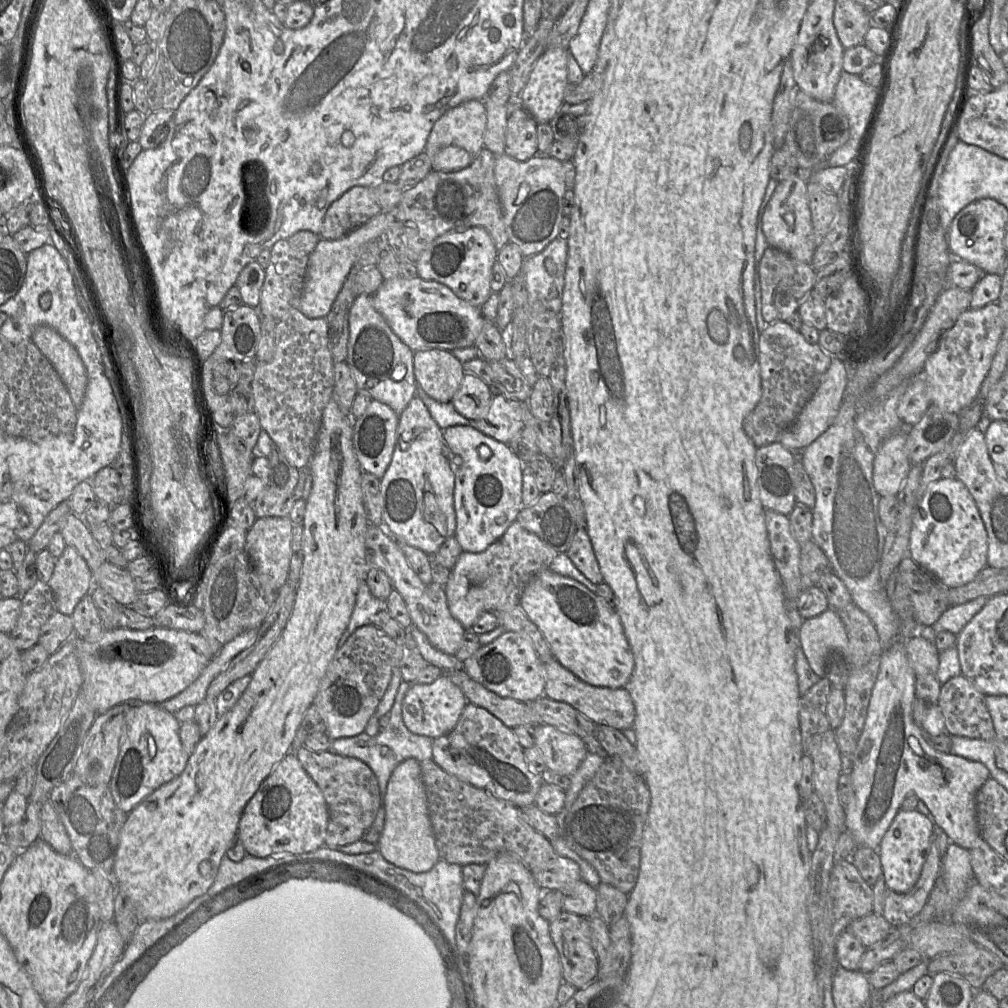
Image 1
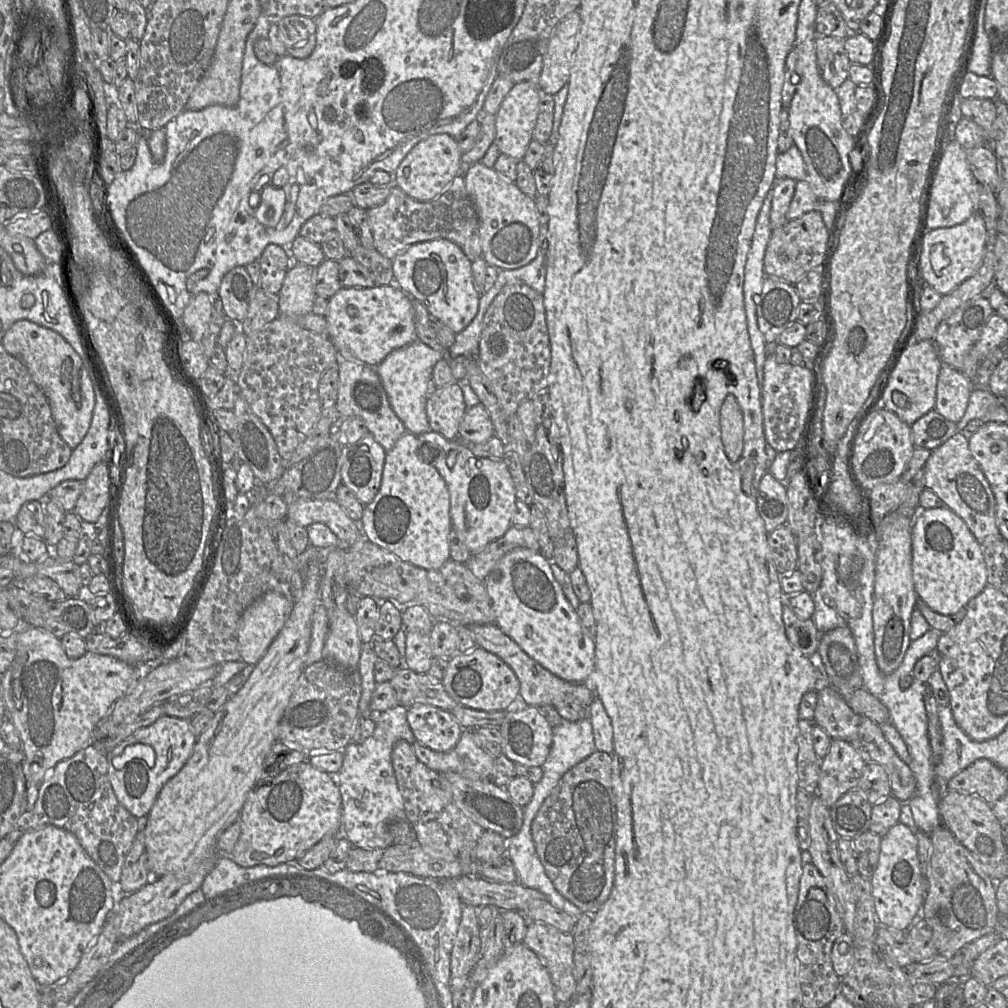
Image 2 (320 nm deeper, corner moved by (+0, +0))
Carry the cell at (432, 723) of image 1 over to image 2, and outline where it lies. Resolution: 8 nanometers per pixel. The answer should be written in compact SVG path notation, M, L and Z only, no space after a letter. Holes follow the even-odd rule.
M427 704L408 708L407 721L416 740L436 752L452 750L463 729L450 711Z

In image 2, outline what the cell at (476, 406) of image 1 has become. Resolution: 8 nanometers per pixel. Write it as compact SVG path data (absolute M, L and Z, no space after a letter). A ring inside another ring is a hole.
M457 382L437 388L426 402L431 430L449 440L455 440L467 408L462 389Z

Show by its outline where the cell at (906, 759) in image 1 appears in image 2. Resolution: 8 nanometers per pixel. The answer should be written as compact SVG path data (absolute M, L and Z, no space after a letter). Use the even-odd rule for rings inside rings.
M896 508L878 524L882 534L875 555L872 620L875 657L884 675L892 673L901 665L911 643L910 620L918 600L911 567L912 522L913 519L897 512Z

